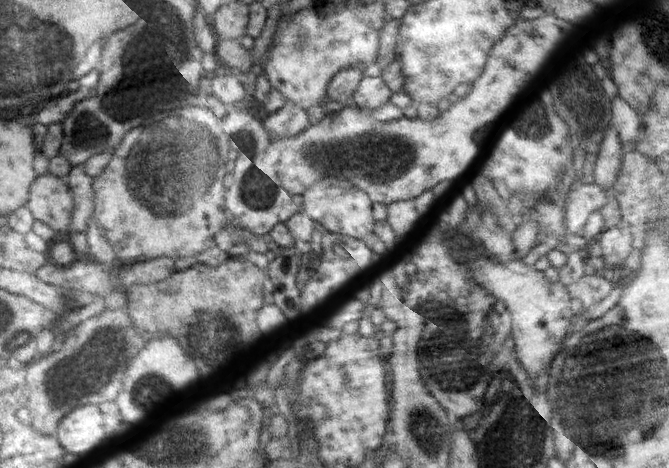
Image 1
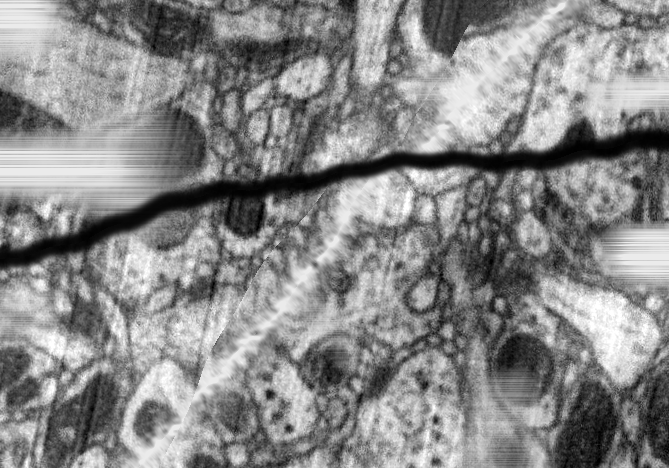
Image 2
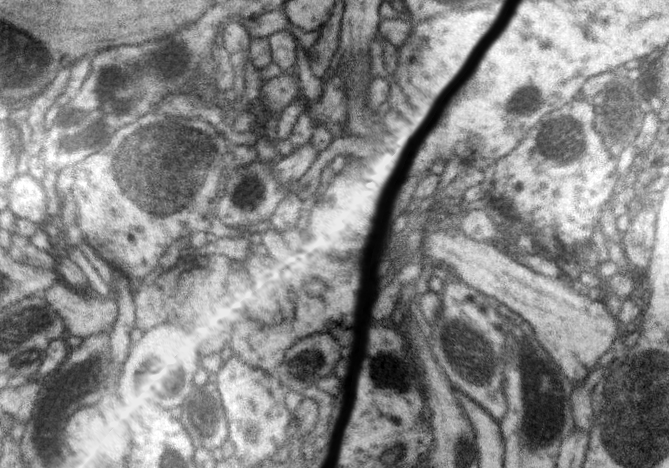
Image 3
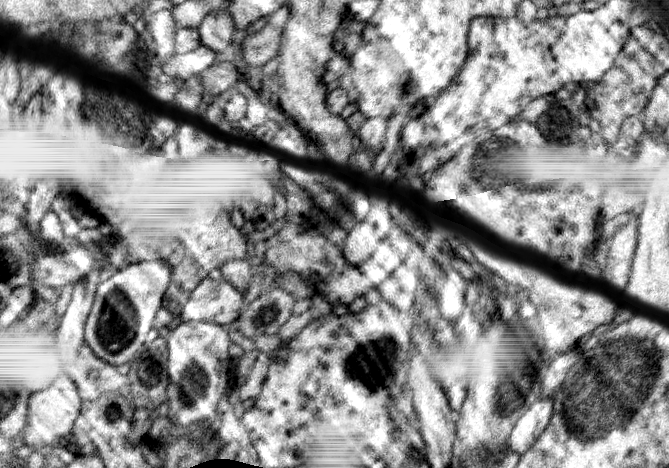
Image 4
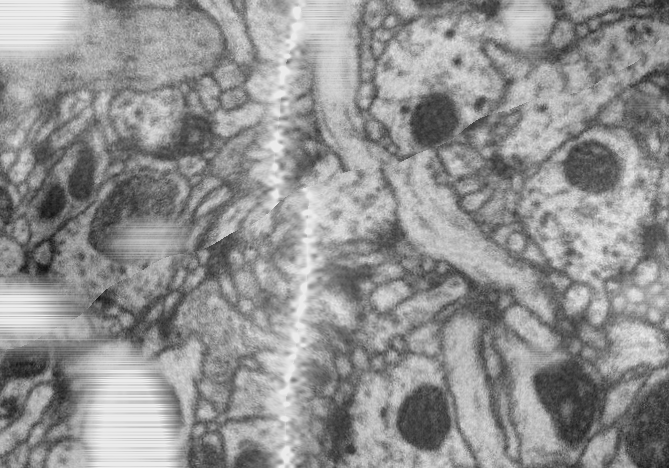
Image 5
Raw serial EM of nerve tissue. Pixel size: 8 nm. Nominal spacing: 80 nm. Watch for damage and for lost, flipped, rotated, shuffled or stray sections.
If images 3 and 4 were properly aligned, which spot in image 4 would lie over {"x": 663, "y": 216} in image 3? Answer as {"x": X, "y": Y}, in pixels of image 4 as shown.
{"x": 643, "y": 251}

